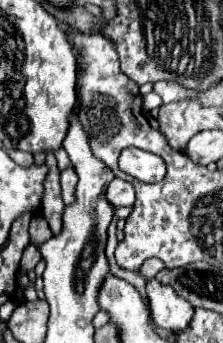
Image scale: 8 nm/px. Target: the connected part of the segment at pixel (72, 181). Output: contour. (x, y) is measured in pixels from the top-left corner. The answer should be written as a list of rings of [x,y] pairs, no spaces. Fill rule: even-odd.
[[[68,166],[62,174],[60,174],[60,184],[62,184],[62,198],[66,204],[70,204],[72,196],[74,196],[74,188],[78,182],[78,174],[74,172],[72,166]]]

